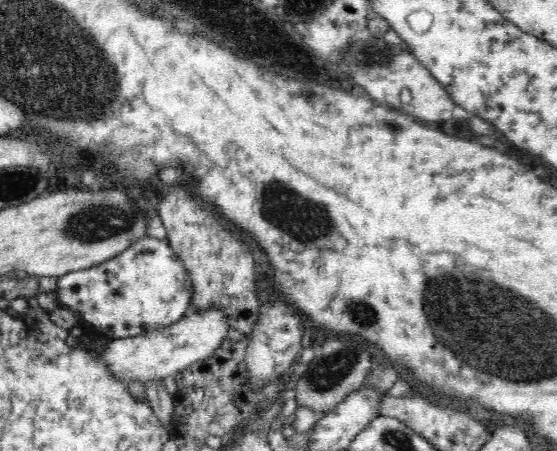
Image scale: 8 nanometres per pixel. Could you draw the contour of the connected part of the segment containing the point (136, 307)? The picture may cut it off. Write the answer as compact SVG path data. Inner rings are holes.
M146 234L121 254L105 262L61 275L57 279L55 291L60 306L80 311L80 320L88 326L88 331L109 339L130 338L171 326L190 312L192 299L191 280L168 241L148 237Z

